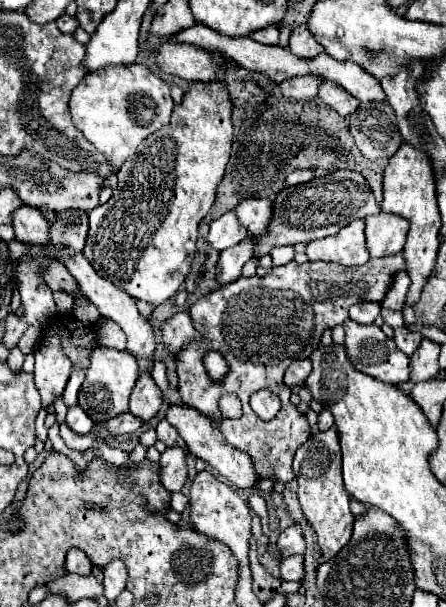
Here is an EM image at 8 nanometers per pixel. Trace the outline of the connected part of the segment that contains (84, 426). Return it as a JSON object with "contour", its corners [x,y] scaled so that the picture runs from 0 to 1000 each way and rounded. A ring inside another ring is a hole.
{"contour":[[[166,667],[166,671],[152,671],[152,680],[148,680],[148,697],[161,703],[161,710],[170,713],[197,713],[206,707],[206,690],[184,677],[179,667]]]}

